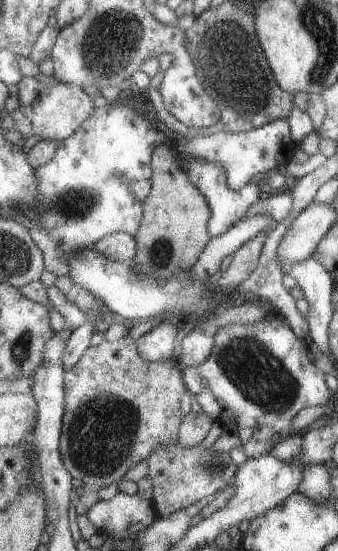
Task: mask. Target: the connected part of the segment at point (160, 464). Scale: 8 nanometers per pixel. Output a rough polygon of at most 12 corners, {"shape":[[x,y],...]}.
{"shape":[[180,442],[148,458],[155,517],[233,484],[229,451]]}

